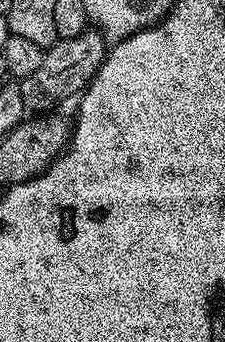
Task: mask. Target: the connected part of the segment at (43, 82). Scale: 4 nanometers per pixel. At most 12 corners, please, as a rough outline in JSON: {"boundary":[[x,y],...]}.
{"boundary":[[98,29],[59,39],[20,80],[27,108],[50,113],[85,91],[105,61]]}

